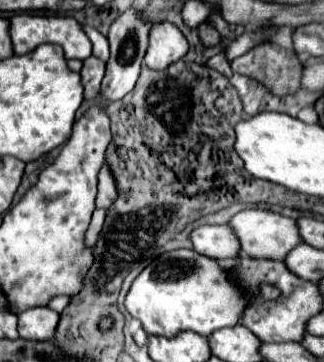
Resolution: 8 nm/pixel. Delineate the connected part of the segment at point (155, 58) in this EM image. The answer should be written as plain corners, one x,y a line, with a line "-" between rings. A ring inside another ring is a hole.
155,23
149,33
149,49
145,55
145,65
153,71
163,71
171,63
185,57
189,43
185,35
173,23

